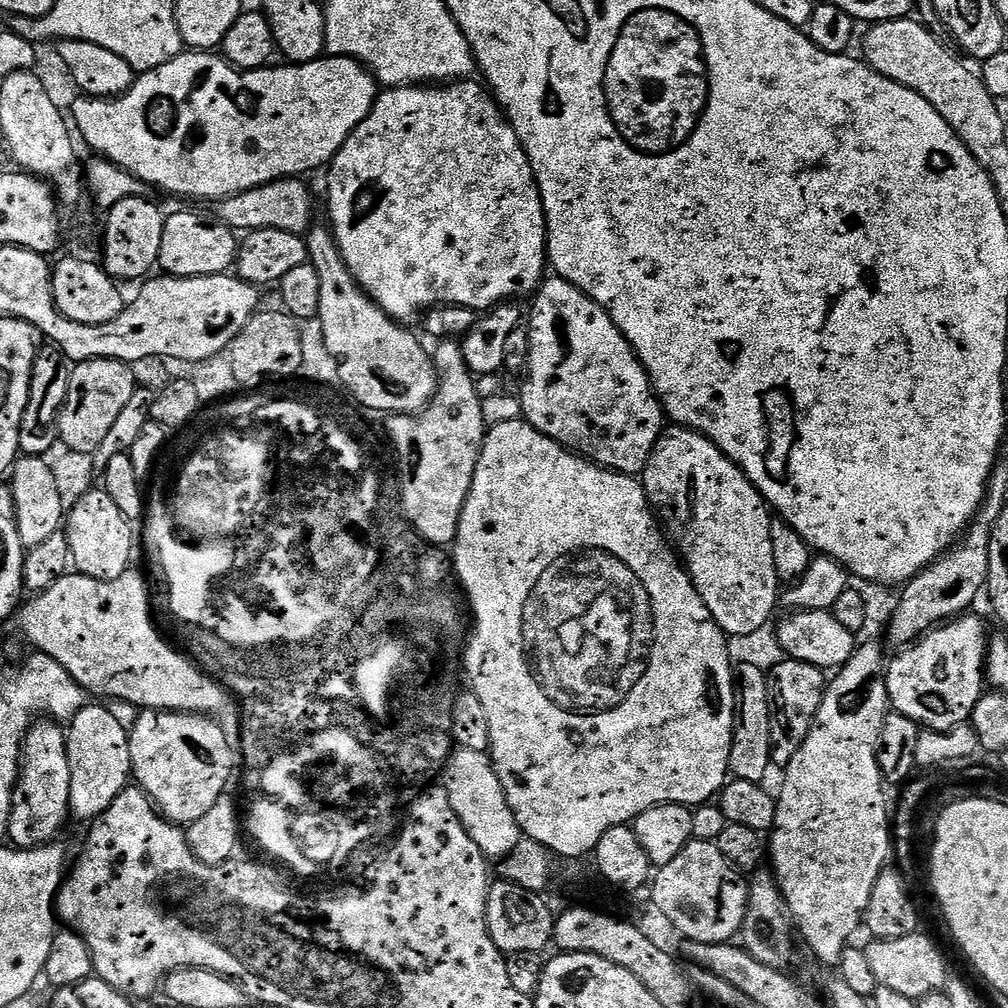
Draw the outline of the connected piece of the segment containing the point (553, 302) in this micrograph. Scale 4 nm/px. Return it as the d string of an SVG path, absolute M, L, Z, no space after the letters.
M559 278L545 279L535 293L532 302L532 317L529 320L527 317L526 320L526 328L528 324L528 381L525 382L524 389L519 389L518 392L520 405L524 411L523 419L536 427L542 435L549 436L569 452L577 453L585 460L599 464L601 468L609 468L611 472L622 472L625 476L639 477L648 464L654 446L665 431L666 417L664 407L660 405L656 391L653 390L650 378L646 374L642 362L637 358L632 344L624 337L622 330L618 330L618 326L614 326L610 314L606 314L606 310L602 310L602 306L598 306L598 302L594 302L594 298L590 298L582 290L578 290L578 286L574 286L570 282Z

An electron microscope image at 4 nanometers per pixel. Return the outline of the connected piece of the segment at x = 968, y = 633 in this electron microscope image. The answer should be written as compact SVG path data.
M972 615L958 616L955 620L949 620L933 628L931 632L924 633L916 643L897 651L900 653L893 660L891 657L887 665L889 705L915 724L919 724L921 729L945 732L959 724L969 723L974 706L978 706L980 697L986 691L986 661L990 640L983 622Z

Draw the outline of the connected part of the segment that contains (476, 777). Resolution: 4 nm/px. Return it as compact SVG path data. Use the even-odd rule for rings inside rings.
M464 748L449 759L447 772L448 777L442 780L442 787L450 794L450 806L454 806L454 814L458 814L458 822L462 822L466 834L470 834L474 842L478 842L478 850L482 850L485 856L509 856L514 846L518 846L522 833L514 818L514 810L510 810L510 802L506 802L502 782L498 782L491 755L488 752L475 752Z

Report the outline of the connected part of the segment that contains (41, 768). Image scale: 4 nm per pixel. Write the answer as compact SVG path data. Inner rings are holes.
M40 718L28 730L20 765L20 776L10 810L7 839L18 848L37 848L53 843L60 827L70 820L70 762L65 729L51 718Z

